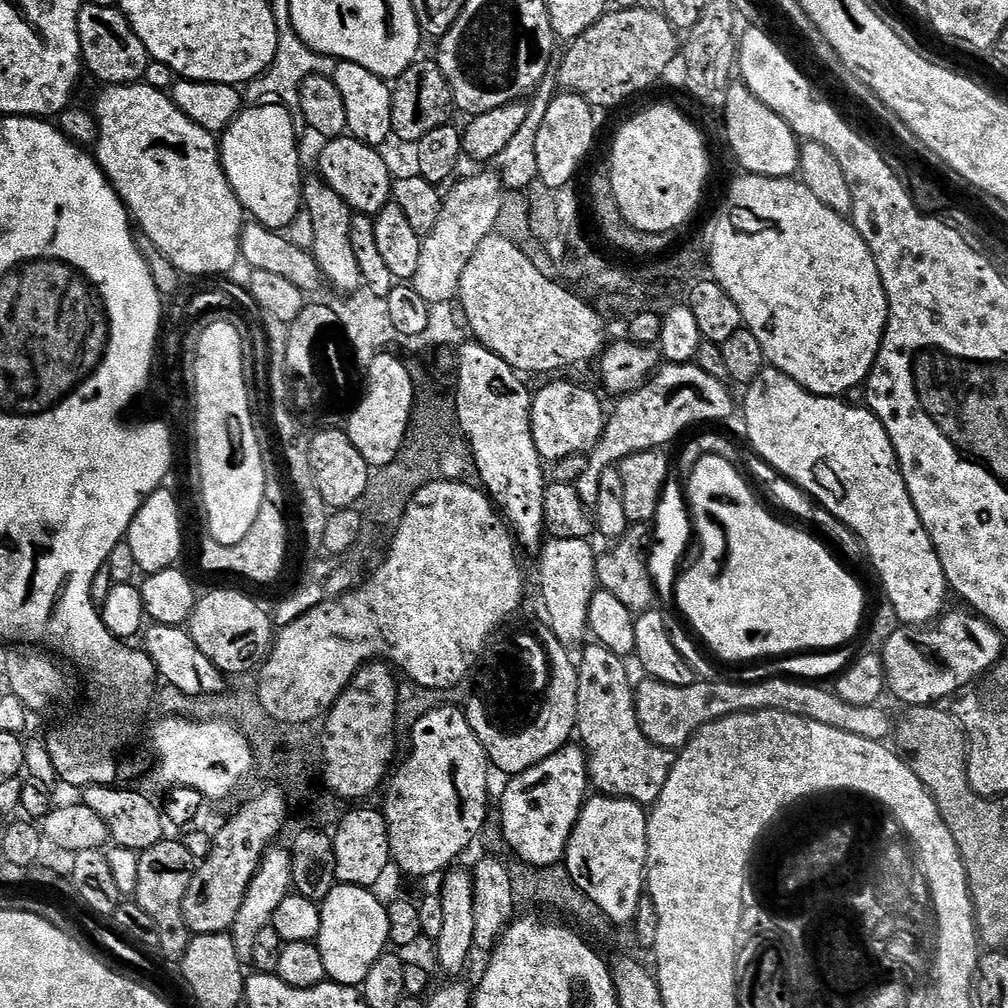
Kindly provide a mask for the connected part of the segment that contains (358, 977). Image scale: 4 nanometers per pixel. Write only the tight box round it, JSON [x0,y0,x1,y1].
[314,883,390,986]

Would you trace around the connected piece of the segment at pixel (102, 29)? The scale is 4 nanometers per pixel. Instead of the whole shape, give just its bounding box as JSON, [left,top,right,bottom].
[78,3,150,85]

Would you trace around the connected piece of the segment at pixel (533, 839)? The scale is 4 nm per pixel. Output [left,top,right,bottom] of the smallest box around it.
[499,742,590,868]

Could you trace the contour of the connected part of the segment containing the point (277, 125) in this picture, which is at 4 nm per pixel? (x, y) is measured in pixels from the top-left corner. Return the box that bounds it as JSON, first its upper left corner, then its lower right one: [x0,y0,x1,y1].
[220,102,302,230]

